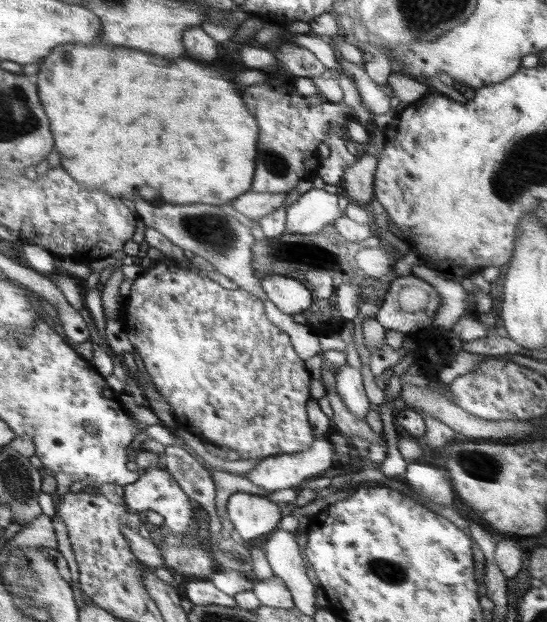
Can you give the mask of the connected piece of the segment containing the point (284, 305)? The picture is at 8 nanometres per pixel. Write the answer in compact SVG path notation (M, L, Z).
M269 275L261 280L265 296L286 315L296 315L310 307L312 292L303 282L284 275Z

